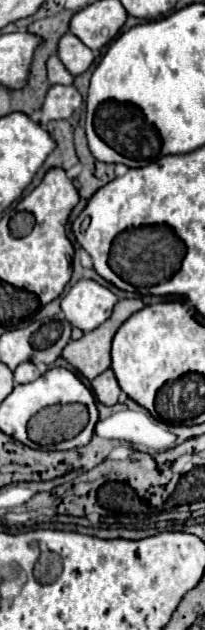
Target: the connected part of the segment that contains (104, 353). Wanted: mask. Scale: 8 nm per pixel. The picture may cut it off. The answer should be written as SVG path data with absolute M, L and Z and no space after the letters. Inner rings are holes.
M121 299L107 323L99 325L95 331L85 333L77 341L69 341L63 349L63 357L89 381L111 367L111 341L117 329L135 313L143 309L141 299Z

